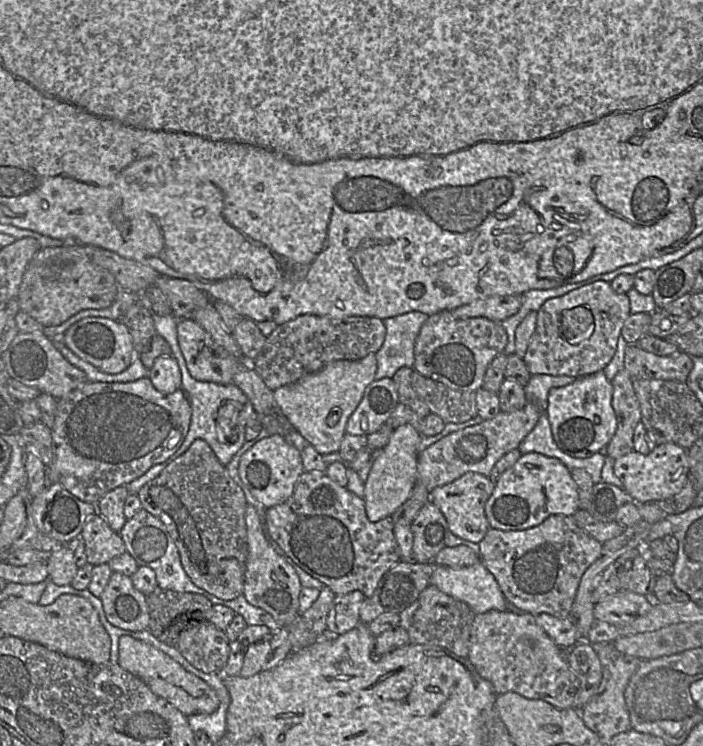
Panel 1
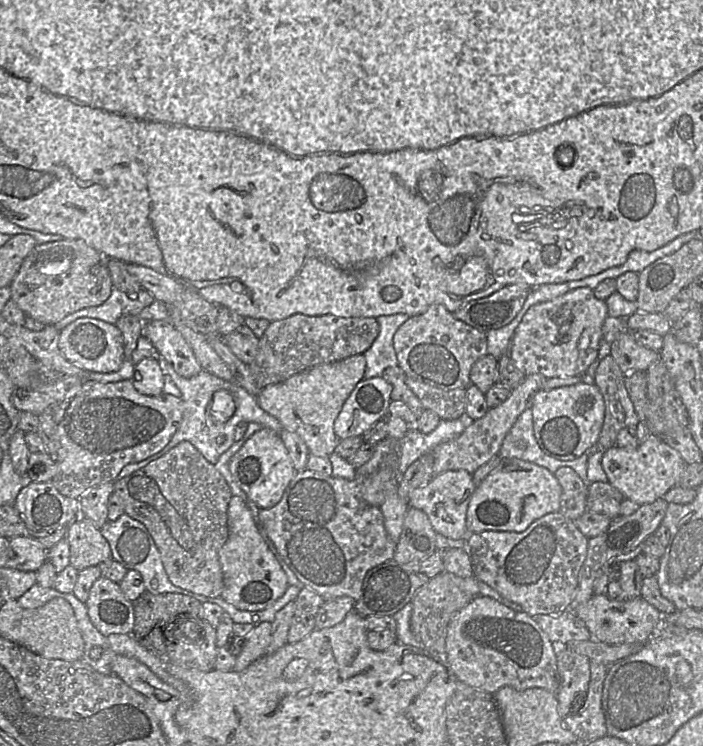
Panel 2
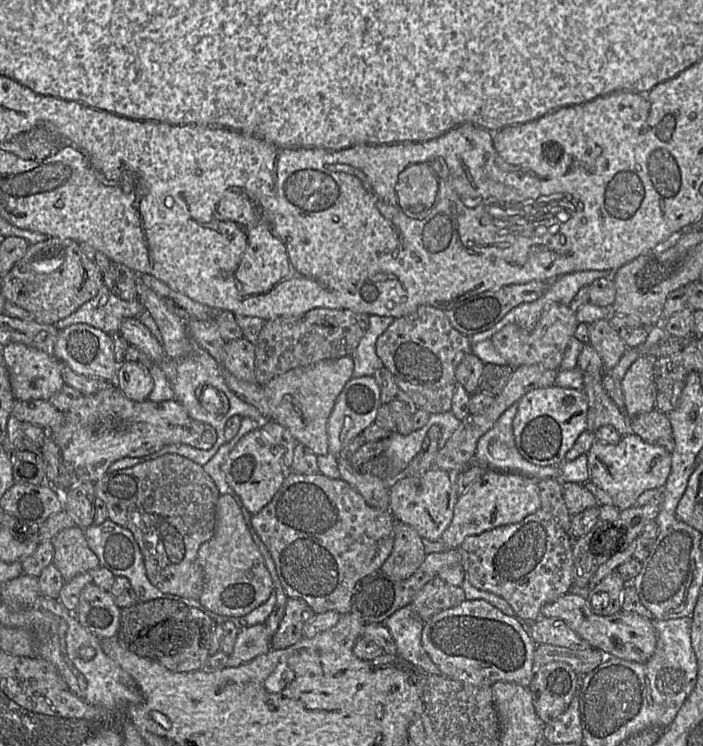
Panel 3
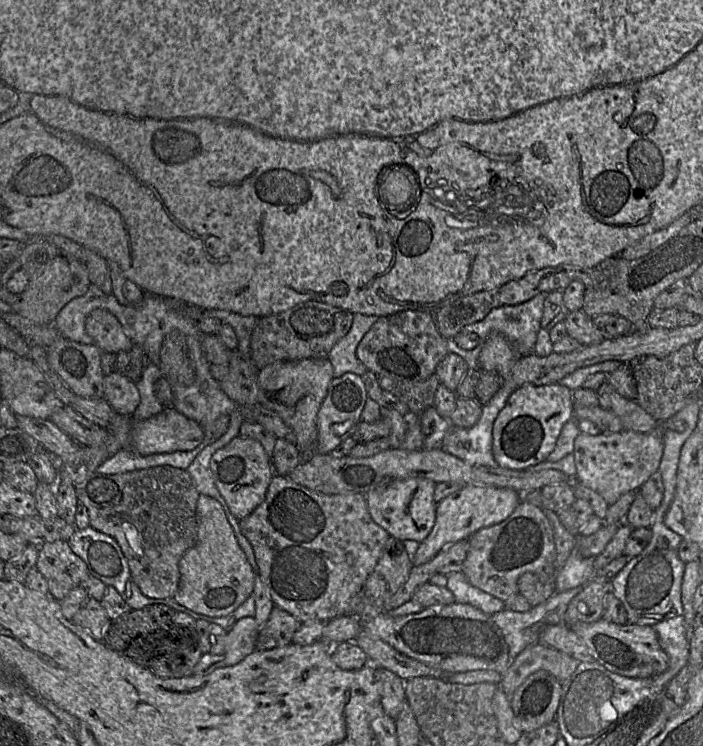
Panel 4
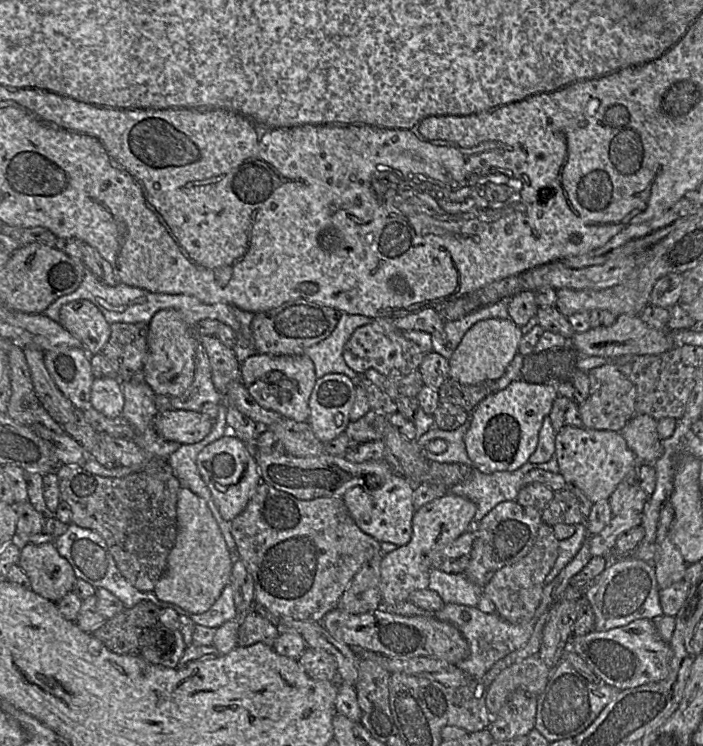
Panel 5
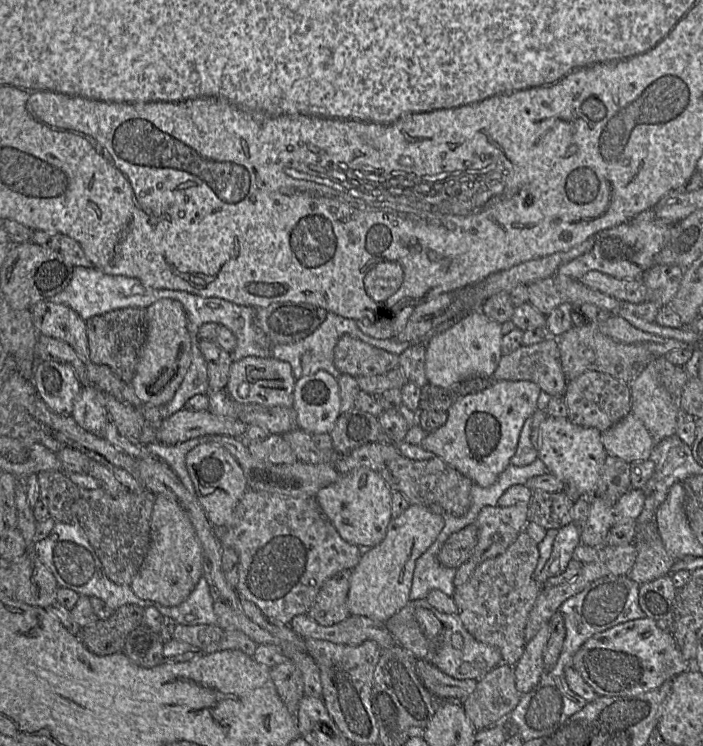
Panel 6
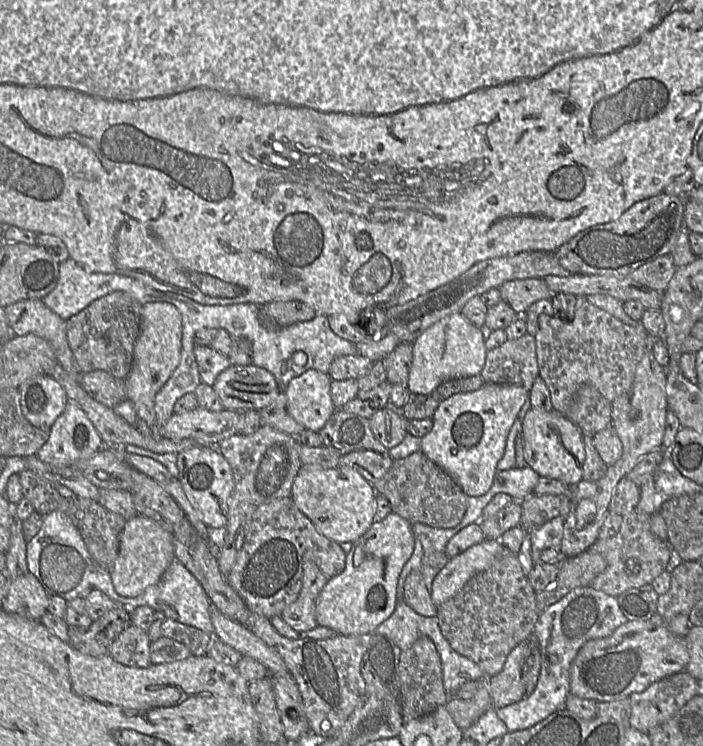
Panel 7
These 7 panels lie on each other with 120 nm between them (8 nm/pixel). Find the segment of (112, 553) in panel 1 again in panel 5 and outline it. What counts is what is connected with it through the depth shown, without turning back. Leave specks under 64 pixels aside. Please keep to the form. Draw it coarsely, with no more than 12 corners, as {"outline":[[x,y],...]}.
{"outline":[[53,542],[22,544],[29,588],[55,603],[77,579]]}

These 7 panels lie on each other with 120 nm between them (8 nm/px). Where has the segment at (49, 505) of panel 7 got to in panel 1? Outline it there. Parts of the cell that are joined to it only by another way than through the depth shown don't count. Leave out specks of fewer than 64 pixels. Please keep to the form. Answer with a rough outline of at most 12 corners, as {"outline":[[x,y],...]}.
{"outline":[[195,440],[137,493],[183,569],[243,594],[243,490]]}

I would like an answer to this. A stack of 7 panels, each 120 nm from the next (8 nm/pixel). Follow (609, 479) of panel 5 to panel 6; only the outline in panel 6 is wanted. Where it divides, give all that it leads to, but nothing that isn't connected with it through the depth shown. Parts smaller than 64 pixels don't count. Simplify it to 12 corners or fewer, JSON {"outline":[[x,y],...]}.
{"outline":[[548,416],[540,459],[582,497],[608,456],[602,432]]}

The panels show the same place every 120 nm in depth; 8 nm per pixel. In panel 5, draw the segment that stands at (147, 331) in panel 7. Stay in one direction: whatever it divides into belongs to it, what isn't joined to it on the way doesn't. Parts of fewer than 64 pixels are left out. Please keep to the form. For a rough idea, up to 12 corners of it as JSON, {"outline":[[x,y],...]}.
{"outline":[[174,309],[148,324],[144,381],[176,398],[195,376],[194,330]]}

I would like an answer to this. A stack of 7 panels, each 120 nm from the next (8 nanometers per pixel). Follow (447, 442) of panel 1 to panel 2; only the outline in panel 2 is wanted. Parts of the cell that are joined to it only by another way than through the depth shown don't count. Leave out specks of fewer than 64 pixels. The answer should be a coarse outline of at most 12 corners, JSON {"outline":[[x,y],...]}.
{"outline":[[526,375],[502,404],[436,446],[433,475],[472,474],[498,455],[506,435],[542,389]]}

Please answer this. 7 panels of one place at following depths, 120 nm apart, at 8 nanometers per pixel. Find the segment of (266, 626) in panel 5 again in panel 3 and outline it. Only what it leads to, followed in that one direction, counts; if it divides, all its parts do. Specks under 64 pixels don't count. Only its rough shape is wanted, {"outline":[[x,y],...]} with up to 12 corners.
{"outline":[[289,598],[271,648],[301,640],[315,612],[305,601]]}

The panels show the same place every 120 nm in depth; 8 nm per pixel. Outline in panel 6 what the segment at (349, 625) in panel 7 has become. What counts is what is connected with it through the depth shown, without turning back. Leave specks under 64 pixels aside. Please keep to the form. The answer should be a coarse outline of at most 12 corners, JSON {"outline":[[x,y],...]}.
{"outline":[[411,505],[350,572],[349,614],[386,622],[411,601],[442,514]]}

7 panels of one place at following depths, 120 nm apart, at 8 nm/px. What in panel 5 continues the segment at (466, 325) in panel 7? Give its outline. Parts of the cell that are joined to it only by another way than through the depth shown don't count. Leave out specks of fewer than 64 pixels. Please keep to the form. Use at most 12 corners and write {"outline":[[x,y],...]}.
{"outline":[[510,319],[475,323],[452,351],[449,379],[495,381],[518,351]]}

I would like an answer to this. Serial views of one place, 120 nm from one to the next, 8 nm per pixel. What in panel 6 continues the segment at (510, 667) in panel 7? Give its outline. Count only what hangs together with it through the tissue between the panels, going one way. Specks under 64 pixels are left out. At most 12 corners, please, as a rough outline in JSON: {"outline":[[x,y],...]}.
{"outline":[[548,622],[525,644],[514,665],[523,695],[546,674]]}

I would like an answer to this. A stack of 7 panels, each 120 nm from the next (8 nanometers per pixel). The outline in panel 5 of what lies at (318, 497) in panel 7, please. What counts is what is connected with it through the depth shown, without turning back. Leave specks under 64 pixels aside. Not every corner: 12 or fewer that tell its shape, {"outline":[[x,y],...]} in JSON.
{"outline":[[373,476],[343,496],[356,525],[380,543],[412,536],[415,486]]}

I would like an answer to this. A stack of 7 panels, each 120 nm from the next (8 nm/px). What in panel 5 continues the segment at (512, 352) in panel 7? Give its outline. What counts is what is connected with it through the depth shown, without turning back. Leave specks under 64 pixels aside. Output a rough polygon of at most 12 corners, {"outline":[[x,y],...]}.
{"outline":[[572,349],[524,357],[520,380],[569,381],[574,400],[589,394],[587,372]]}

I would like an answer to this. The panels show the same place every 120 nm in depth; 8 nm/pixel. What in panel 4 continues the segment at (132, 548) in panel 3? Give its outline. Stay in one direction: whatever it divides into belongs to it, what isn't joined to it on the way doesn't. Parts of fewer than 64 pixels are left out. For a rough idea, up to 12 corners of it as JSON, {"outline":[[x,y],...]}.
{"outline":[[88,526],[67,541],[89,574],[131,609],[163,600],[141,592],[110,535]]}

